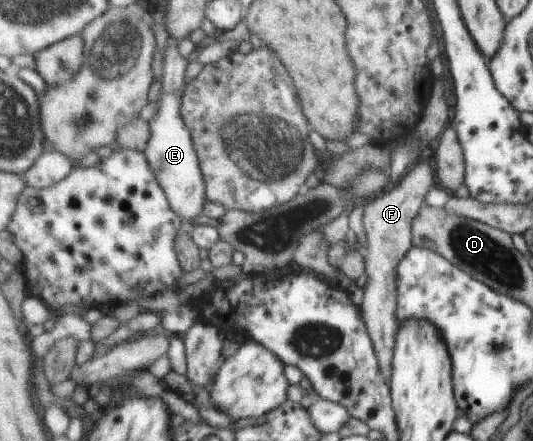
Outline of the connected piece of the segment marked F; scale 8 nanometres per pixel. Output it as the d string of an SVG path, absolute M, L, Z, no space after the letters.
M416 163L410 171L405 175L398 185L392 185L382 194L368 200L364 204L363 228L367 238L367 248L364 251L367 284L365 289L365 297L361 304L363 318L367 324L369 335L372 337L375 351L381 367L382 374L387 378L388 383L393 378L393 358L396 344L396 337L399 331L400 320L397 316L399 308L399 270L398 267L410 249L414 247L413 241L413 220L416 215L424 207L424 198L434 186L438 186L436 178L436 168L432 170L430 164Z

